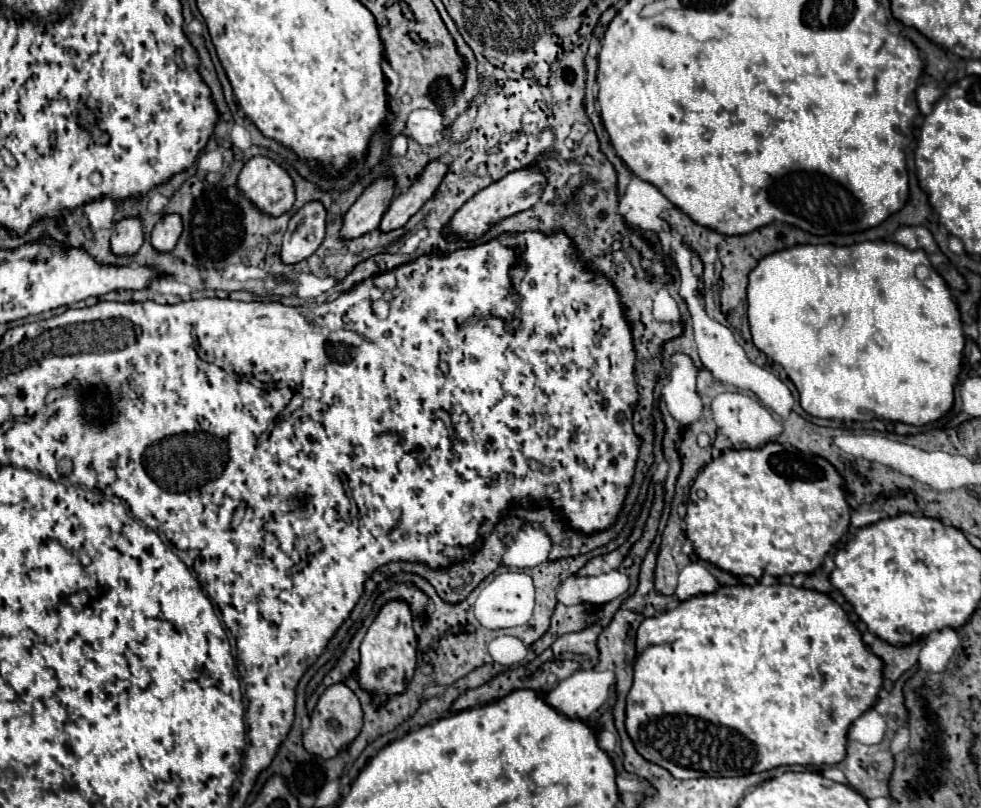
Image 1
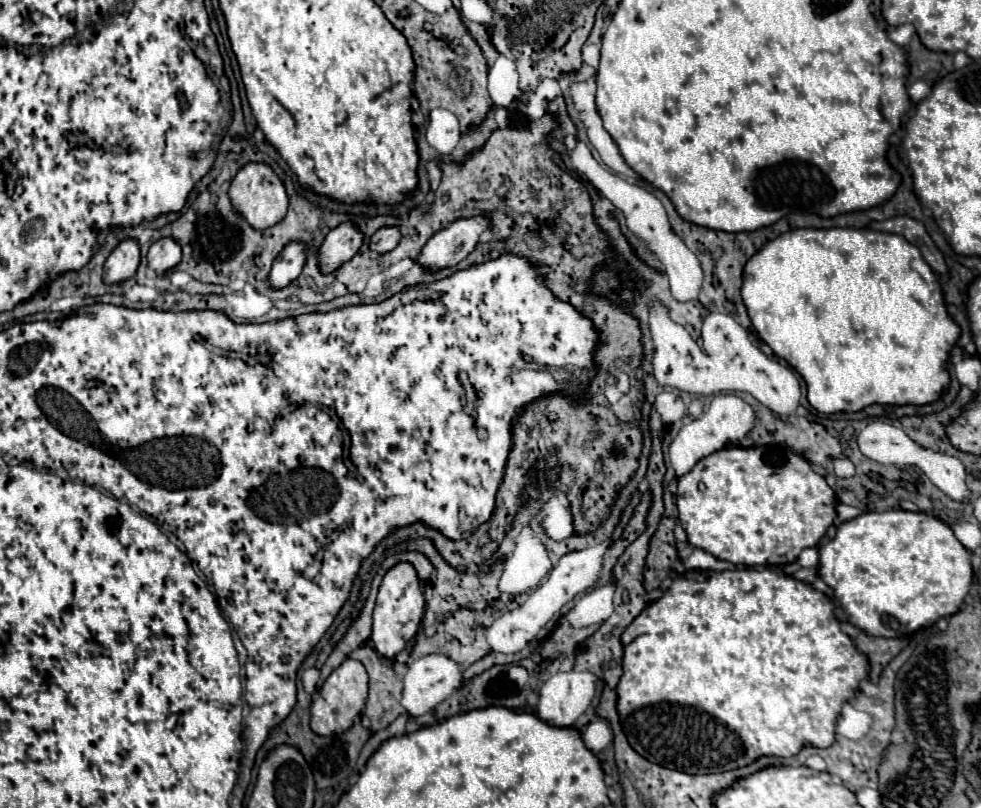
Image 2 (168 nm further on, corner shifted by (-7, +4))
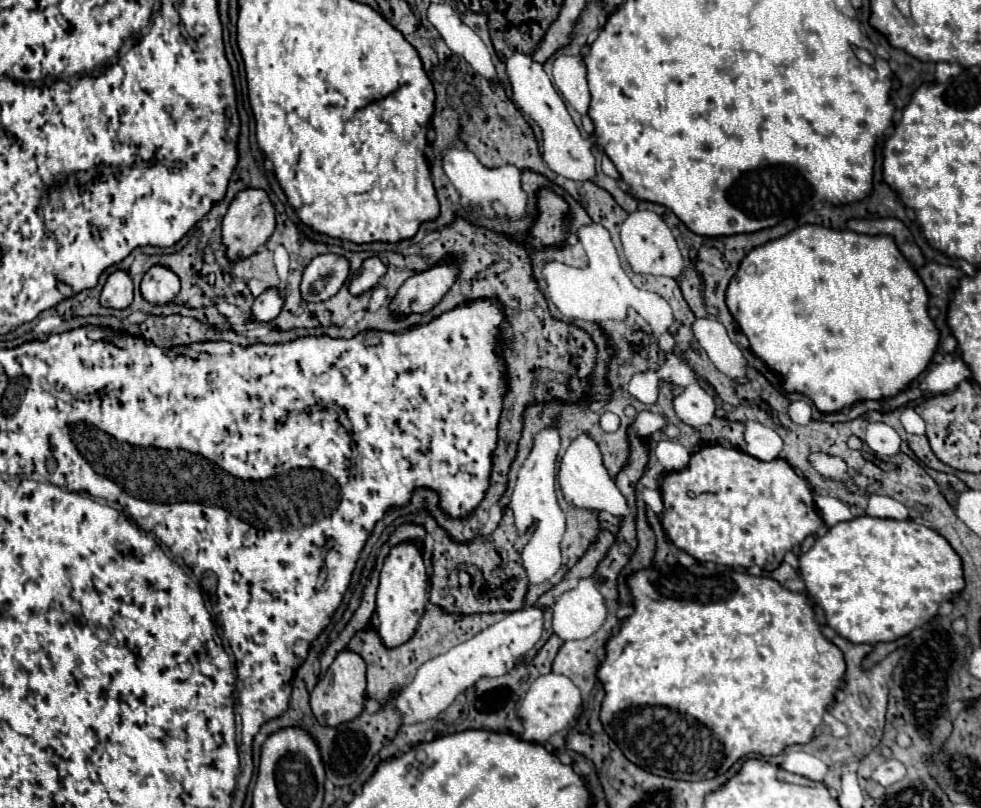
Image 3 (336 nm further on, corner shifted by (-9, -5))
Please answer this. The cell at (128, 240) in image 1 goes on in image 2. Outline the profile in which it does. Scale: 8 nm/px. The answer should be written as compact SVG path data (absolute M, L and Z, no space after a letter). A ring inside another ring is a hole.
M131 237L121 241L105 261L103 281L105 283L119 283L123 279L133 277L137 267L139 267L139 261L141 261L139 243Z

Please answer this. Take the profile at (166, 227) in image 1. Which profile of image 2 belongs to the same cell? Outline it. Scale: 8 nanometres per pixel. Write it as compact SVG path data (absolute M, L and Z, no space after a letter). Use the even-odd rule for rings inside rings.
M161 237L155 241L147 253L149 269L155 273L163 273L167 269L173 269L181 261L181 245L175 237Z

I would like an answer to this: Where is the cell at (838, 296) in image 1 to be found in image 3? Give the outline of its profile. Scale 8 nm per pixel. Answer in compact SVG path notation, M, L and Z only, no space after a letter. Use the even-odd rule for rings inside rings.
M817 224L797 226L795 230L791 230L785 236L753 248L741 260L735 276L729 280L729 286L725 290L725 302L727 302L731 316L735 318L737 326L739 326L739 330L747 336L751 352L759 360L763 360L771 372L781 376L781 386L787 392L797 392L797 394L809 396L821 412L839 412L859 400L881 400L881 398L895 396L915 376L919 376L927 368L927 364L931 362L931 358L937 350L937 344L939 344L939 332L927 314L929 294L927 294L921 278L917 276L915 268L903 258L903 254L897 250L893 238L889 238L889 236L865 236L865 234L857 234L853 230L831 230L831 228L817 226Z

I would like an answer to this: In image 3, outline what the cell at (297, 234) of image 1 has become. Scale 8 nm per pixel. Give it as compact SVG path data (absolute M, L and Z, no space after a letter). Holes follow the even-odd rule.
M271 288L267 292L263 292L251 306L251 318L255 322L271 322L273 318L277 318L277 314L283 308L283 296L279 290Z

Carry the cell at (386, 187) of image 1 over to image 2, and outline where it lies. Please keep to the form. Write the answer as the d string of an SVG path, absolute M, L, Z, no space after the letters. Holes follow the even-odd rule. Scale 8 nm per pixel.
M345 221L337 225L335 229L329 231L329 235L321 245L321 251L319 251L321 271L329 273L337 269L341 263L349 261L359 251L361 245L363 245L363 233L355 223Z

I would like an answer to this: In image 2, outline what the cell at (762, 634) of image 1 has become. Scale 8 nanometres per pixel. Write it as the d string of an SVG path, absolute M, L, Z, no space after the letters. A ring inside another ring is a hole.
M737 569L737 571L689 571L683 575L675 575L671 581L671 587L665 591L665 595L653 603L647 605L647 609L625 629L621 637L625 645L625 657L623 657L623 677L617 685L617 711L621 717L623 731L629 739L629 745L651 763L679 769L689 775L699 773L721 773L739 769L745 765L751 765L759 757L771 755L771 757L793 757L797 755L805 745L813 745L817 749L827 749L835 743L837 735L837 719L841 715L843 703L851 701L855 697L857 687L869 679L869 661L857 653L857 647L853 645L851 637L841 631L841 625L835 617L835 605L833 601L813 589L811 585L789 577L789 575L777 575L769 569Z

